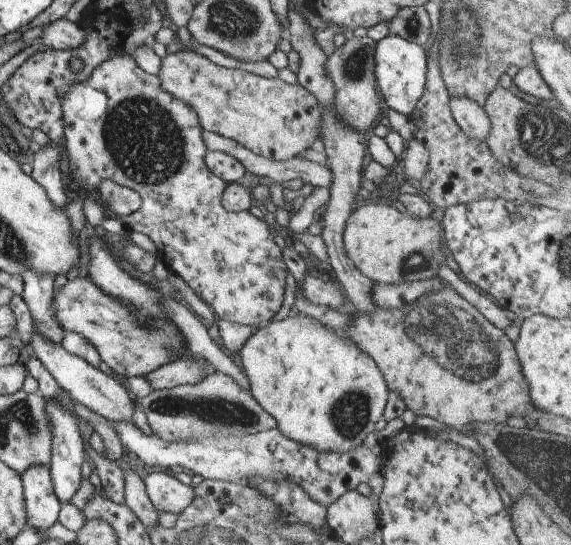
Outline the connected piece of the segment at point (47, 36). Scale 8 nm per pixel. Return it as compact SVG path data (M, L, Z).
M57 18L40 31L39 41L52 50L70 50L82 44L85 32L76 23Z

